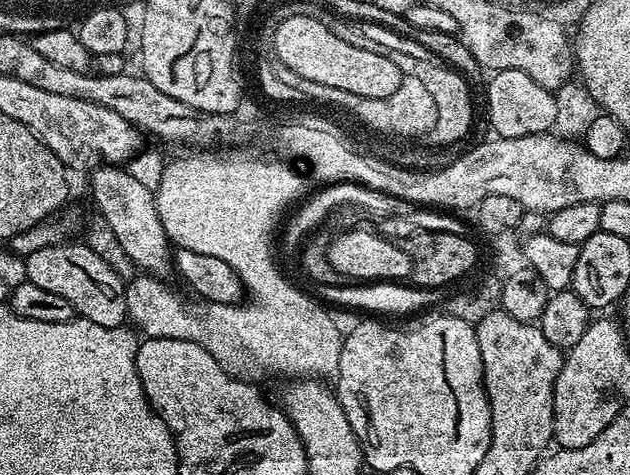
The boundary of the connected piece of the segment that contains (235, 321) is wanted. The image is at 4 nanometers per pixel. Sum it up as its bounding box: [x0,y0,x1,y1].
[126,155,344,377]

